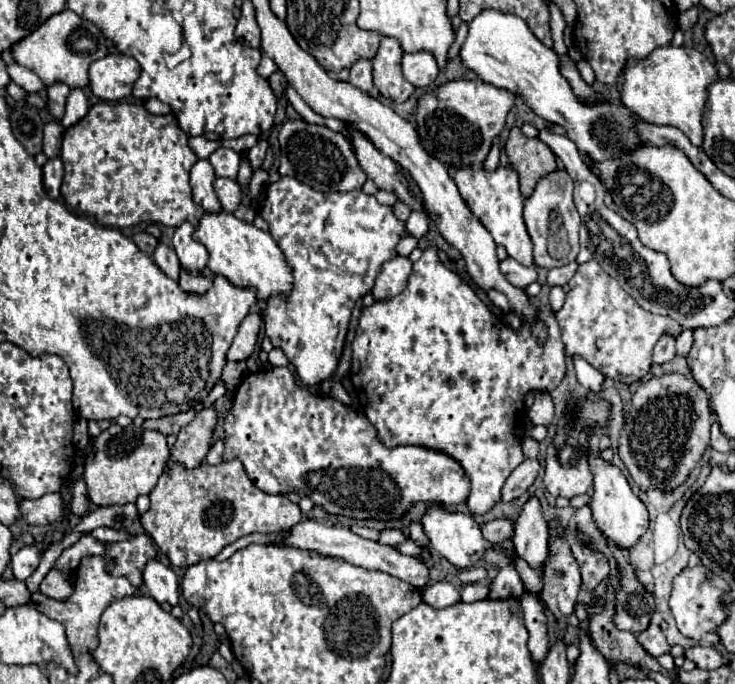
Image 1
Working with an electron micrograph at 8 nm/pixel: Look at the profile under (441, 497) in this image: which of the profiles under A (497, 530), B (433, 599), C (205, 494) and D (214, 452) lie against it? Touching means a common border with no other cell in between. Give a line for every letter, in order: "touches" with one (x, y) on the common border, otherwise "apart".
A: apart
B: apart
C: touches (251, 479)
D: touches (223, 449)

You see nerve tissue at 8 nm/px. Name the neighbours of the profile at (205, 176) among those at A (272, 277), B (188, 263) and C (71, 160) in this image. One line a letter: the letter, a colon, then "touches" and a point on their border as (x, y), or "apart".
A: touches (213, 212)
B: apart
C: touches (191, 189)

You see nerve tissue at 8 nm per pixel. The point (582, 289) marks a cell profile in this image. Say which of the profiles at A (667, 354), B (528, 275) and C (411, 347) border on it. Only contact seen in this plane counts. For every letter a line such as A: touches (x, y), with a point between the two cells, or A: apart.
A: touches (657, 342)
B: apart
C: touches (560, 333)

